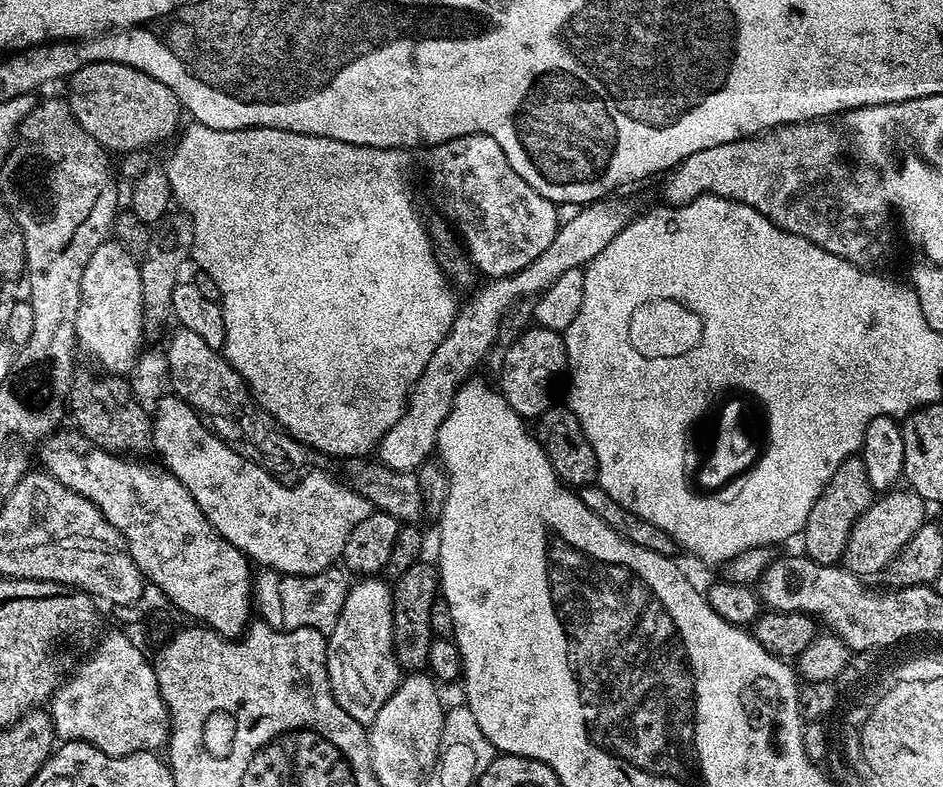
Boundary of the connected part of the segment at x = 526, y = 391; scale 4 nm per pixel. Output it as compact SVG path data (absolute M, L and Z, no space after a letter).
M531 326L508 349L504 352L504 361L500 364L500 388L499 395L506 402L510 402L510 406L521 416L521 418L539 418L547 408L553 407L556 396L556 387L561 387L562 381L566 376L568 367L568 351L564 345L564 338L561 333L550 330L549 328L541 328L539 326Z

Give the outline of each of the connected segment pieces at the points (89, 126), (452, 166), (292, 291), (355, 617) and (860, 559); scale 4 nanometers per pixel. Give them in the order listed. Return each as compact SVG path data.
M99 60L72 73L67 84L66 99L78 126L109 153L148 148L167 136L175 137L181 127L182 105L174 90L129 64Z
M475 132L473 136L459 136L437 144L429 152L432 153L428 156L428 172L432 175L432 196L436 199L436 208L455 231L456 228L460 231L459 239L466 249L467 259L471 263L473 260L477 270L485 272L485 277L512 276L522 271L546 250L546 246L550 246L550 242L554 242L558 227L557 205L542 198L534 186L514 174L506 154L502 154L502 146L498 146L494 138Z
M189 123L189 128L183 129L182 135L175 141L176 149L172 152L172 157L166 163L166 171L170 178L170 186L172 187L172 195L177 205L181 204L183 211L189 220L192 221L192 251L191 259L196 259L196 268L201 272L205 272L210 278L214 278L214 282L218 286L220 295L218 303L224 309L224 333L226 334L226 342L222 349L222 355L236 373L241 376L245 384L248 386L249 392L252 393L252 399L264 409L265 412L271 414L276 423L293 436L301 444L309 449L315 450L317 453L325 452L328 456L360 456L356 458L364 458L368 451L375 446L376 443L383 441L387 437L389 430L396 425L398 418L402 418L406 401L410 396L410 389L415 384L417 378L422 374L422 370L426 370L426 362L430 362L430 358L434 354L434 350L438 350L438 346L442 342L442 338L446 338L446 334L450 330L450 326L454 322L458 311L458 299L452 293L452 288L448 285L449 277L440 266L439 259L436 255L434 241L430 235L429 229L424 228L424 224L420 221L420 216L416 213L416 204L412 201L412 196L408 193L408 184L404 181L404 176L400 173L400 164L396 161L397 153L386 148L367 148L366 146L358 146L357 144L347 144L346 142L338 142L334 138L322 138L321 136L311 136L310 134L298 134L292 132L288 128L243 128L242 130L214 130L210 126L202 126L201 124Z
M360 578L355 583L349 587L337 625L326 636L328 677L338 706L368 726L400 687L402 669L392 649L391 587L380 578Z
M892 490L881 495L860 515L858 522L852 528L842 564L856 576L861 578L879 577L926 522L925 500L914 491L898 491Z

